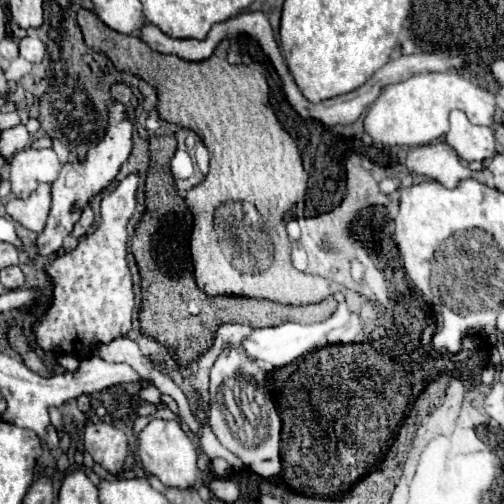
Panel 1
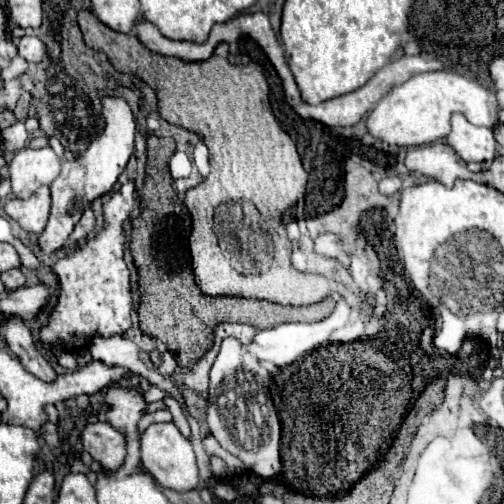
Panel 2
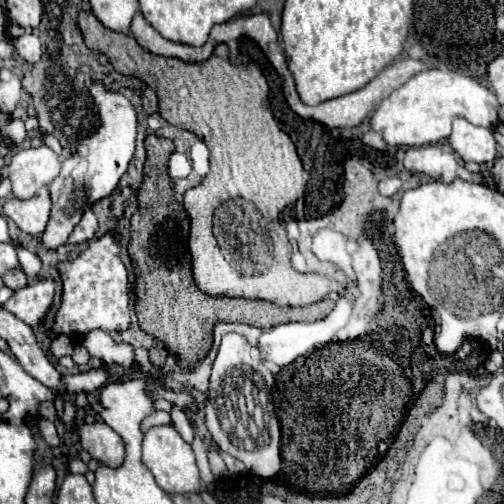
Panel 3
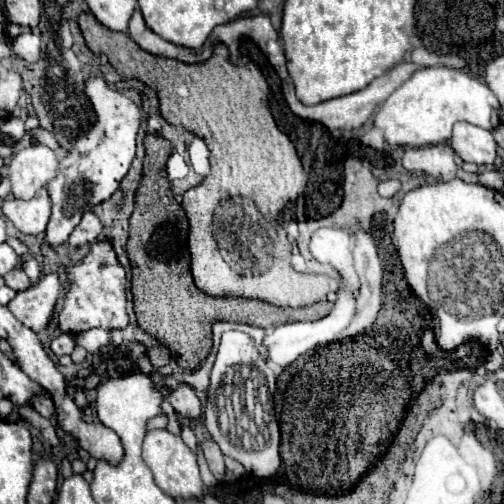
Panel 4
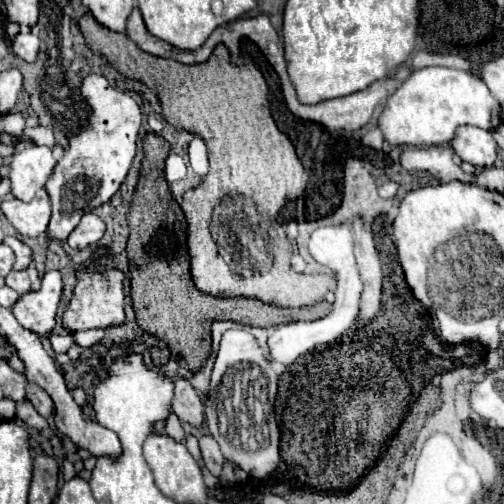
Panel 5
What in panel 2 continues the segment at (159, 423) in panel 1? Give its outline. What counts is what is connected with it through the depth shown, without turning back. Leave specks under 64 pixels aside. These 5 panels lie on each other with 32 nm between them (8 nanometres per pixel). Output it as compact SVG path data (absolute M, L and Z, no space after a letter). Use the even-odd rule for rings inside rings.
M174 422L150 424L140 434L140 460L146 472L150 472L164 488L172 490L194 490L198 486L198 466L192 450L192 442L180 434Z

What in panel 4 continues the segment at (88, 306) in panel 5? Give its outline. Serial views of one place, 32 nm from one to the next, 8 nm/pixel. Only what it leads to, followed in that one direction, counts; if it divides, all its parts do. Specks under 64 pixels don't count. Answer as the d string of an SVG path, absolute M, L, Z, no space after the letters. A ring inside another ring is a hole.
M110 240L94 242L88 254L72 266L66 266L68 288L64 298L64 308L58 316L58 328L62 332L78 334L90 328L126 328L128 312L126 312L126 272L118 262L116 250Z

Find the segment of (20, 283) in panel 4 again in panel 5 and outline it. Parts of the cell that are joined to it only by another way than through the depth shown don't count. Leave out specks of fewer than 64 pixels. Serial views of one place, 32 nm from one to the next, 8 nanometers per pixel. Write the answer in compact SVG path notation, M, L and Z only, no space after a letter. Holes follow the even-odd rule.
M12 270L12 272L6 276L6 284L8 284L12 290L16 290L18 294L30 292L30 278L28 278L26 270L20 270L20 272Z

